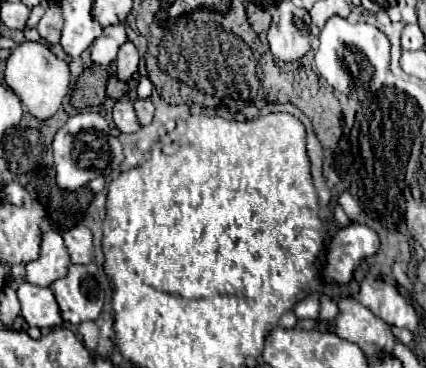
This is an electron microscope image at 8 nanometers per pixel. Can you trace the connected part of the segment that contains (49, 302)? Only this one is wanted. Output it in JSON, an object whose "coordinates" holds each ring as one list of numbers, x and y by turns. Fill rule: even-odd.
{"coordinates":[[22,282,16,292,22,304,22,316,30,326,56,328,64,322,56,296,50,288,40,288,40,286]]}

